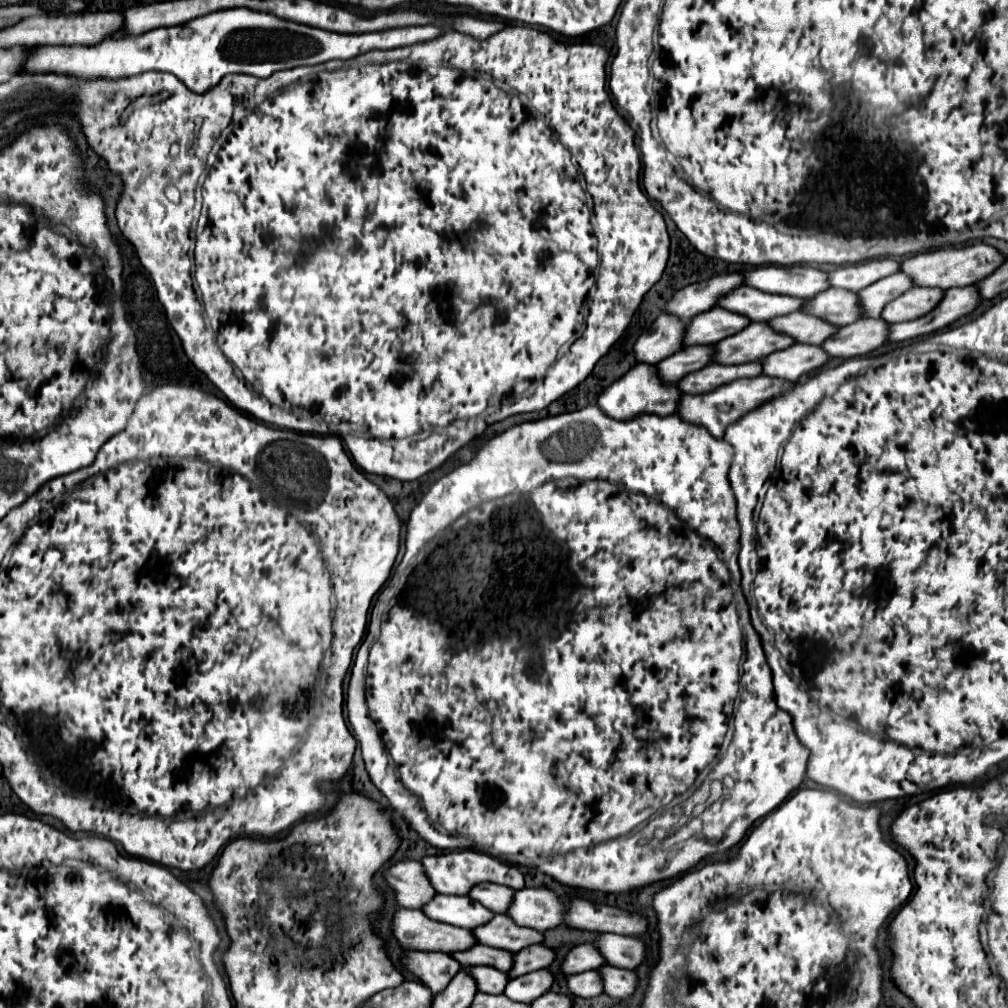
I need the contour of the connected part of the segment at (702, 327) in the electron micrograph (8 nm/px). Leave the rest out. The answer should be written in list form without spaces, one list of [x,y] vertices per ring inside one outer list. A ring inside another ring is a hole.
[[[712,308],[692,318],[686,326],[684,346],[690,344],[718,344],[720,340],[744,330],[750,324],[746,316],[728,312],[724,308]]]

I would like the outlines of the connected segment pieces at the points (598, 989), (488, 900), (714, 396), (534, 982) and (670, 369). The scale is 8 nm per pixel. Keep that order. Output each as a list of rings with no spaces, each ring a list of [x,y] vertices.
[[[598,970],[574,974],[568,978],[568,990],[572,996],[582,996],[582,998],[594,998],[604,992],[600,984],[600,974]]]
[[[486,882],[486,884],[474,886],[468,896],[472,900],[478,900],[480,904],[484,904],[494,914],[504,914],[504,908],[508,908],[508,904],[512,904],[512,892],[516,892],[516,890],[508,888],[508,886]]]
[[[756,376],[756,378],[744,378],[744,380],[736,380],[732,384],[720,386],[708,394],[702,396],[692,396],[692,394],[684,394],[680,400],[680,408],[678,414],[684,416],[684,420],[692,422],[692,424],[702,424],[708,428],[708,432],[716,438],[724,436],[724,428],[728,428],[728,424],[740,420],[740,416],[744,412],[752,412],[752,408],[760,408],[760,404],[764,404],[764,400],[772,400],[772,396],[780,396],[780,392],[790,392],[796,384],[788,382],[788,380],[768,380],[768,376]]]
[[[536,970],[536,972],[530,972],[530,974],[518,976],[516,980],[510,980],[504,994],[510,1000],[530,1004],[532,1000],[540,998],[540,994],[548,992],[552,982],[554,982],[554,976],[548,970]]]
[[[692,346],[692,348],[682,348],[680,352],[668,356],[666,360],[662,360],[658,364],[658,372],[660,378],[664,382],[676,382],[680,380],[680,376],[686,376],[688,372],[696,372],[708,364],[712,364],[712,348],[700,348],[700,346]]]

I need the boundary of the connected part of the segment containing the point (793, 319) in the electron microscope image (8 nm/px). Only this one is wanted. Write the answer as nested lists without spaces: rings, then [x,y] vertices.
[[[792,312],[788,316],[780,316],[770,320],[770,326],[782,334],[796,338],[796,342],[806,344],[822,344],[822,340],[832,338],[840,328],[836,324],[828,324],[818,316],[808,316],[804,312]]]

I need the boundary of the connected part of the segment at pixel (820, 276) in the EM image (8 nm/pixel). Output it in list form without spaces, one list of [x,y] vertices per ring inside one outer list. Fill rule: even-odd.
[[[760,266],[746,272],[746,284],[762,292],[812,298],[830,288],[828,274],[812,266]]]

